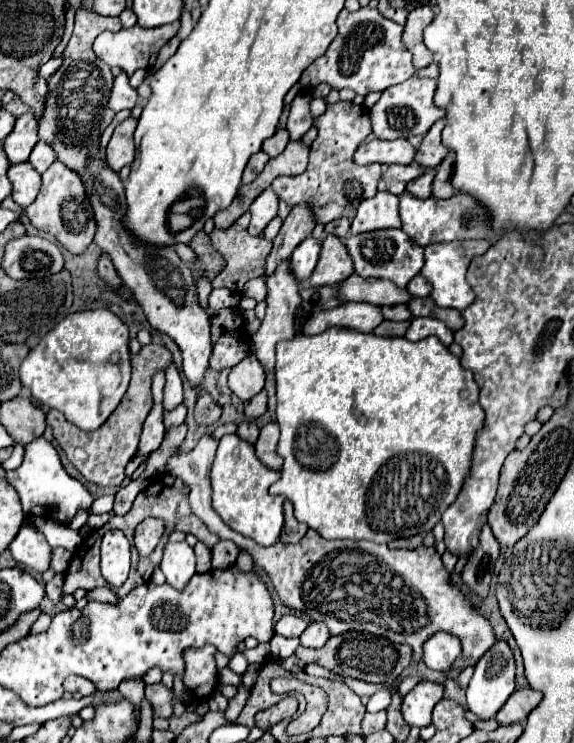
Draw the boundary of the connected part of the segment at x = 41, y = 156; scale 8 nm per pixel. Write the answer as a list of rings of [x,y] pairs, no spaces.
[[[38,142],[38,144],[34,146],[30,158],[28,158],[28,162],[30,162],[30,164],[32,164],[40,174],[46,172],[54,160],[56,160],[54,150],[52,150],[46,142]]]

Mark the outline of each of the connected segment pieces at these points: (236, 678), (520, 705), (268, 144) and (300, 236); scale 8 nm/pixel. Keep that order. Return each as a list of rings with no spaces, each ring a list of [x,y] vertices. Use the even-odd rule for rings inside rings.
[[[225,667],[219,671],[219,681],[223,685],[234,685],[238,687],[241,683],[241,675],[234,673],[228,667]]]
[[[520,688],[508,698],[508,702],[498,710],[496,720],[498,724],[514,724],[514,722],[524,722],[526,716],[538,706],[542,700],[542,692],[536,692],[532,688]]]
[[[278,130],[272,138],[268,138],[262,146],[262,150],[270,156],[270,158],[276,158],[280,152],[284,152],[286,144],[288,144],[290,136],[288,136],[288,130]]]
[[[304,204],[294,206],[292,212],[288,214],[288,218],[284,220],[278,236],[274,238],[272,252],[266,258],[264,276],[272,276],[274,270],[278,268],[278,264],[286,262],[290,258],[290,254],[294,252],[294,248],[312,234],[314,226],[316,226],[316,222],[312,222],[312,212],[308,210],[308,206],[304,206]]]

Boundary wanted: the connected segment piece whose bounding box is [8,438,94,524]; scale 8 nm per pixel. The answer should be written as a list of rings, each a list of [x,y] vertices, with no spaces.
[[[38,438],[38,440],[32,440],[30,444],[26,444],[24,462],[18,470],[8,472],[8,482],[20,494],[22,510],[26,516],[56,518],[56,514],[62,514],[62,524],[68,524],[74,518],[78,508],[88,510],[94,500],[76,478],[68,476],[68,472],[64,470],[62,462],[60,462],[58,450],[46,438]]]

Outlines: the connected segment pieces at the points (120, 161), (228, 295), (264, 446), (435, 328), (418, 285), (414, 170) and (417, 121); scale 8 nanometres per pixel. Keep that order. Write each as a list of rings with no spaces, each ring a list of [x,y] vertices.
[[[130,116],[120,122],[106,146],[106,160],[112,170],[120,170],[122,166],[130,166],[134,160],[134,140],[132,134],[136,130],[136,120]]]
[[[216,288],[216,290],[212,290],[212,294],[210,294],[210,298],[208,298],[208,306],[210,306],[212,312],[218,312],[218,310],[222,310],[222,308],[232,308],[232,306],[236,306],[238,300],[240,300],[240,294],[232,292],[232,290],[228,290],[228,288]]]
[[[268,422],[266,426],[260,428],[258,442],[254,444],[256,446],[256,456],[260,458],[260,462],[266,464],[272,470],[280,470],[280,466],[282,466],[282,458],[276,454],[278,436],[280,436],[278,424],[276,422]]]
[[[428,316],[428,318],[412,318],[412,324],[410,324],[408,332],[406,332],[406,338],[416,342],[416,340],[422,340],[422,338],[432,336],[432,334],[438,336],[438,340],[444,346],[450,346],[452,340],[454,340],[452,330],[444,322],[440,322],[438,318],[432,318],[432,316]]]
[[[418,274],[418,276],[414,276],[414,278],[408,282],[406,290],[408,290],[412,296],[428,296],[430,290],[432,290],[432,286],[430,286],[430,282],[428,282],[424,276]]]
[[[390,164],[386,168],[386,172],[382,174],[380,182],[378,182],[378,190],[386,190],[392,194],[402,194],[406,184],[418,176],[422,176],[426,172],[424,166],[420,164],[408,164],[408,166],[398,166],[398,164]]]
[[[410,76],[406,82],[394,84],[382,92],[382,98],[372,106],[370,118],[372,118],[372,132],[376,138],[382,140],[394,140],[394,138],[408,138],[412,134],[426,134],[430,126],[444,118],[444,110],[438,108],[432,98],[436,92],[436,80],[432,78],[420,78]]]

